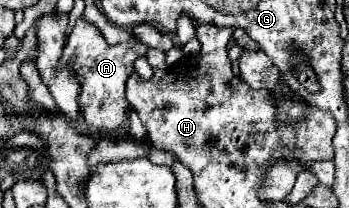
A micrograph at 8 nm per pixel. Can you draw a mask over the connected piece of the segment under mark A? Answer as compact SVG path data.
M83 17L77 19L67 37L61 65L75 57L73 69L81 83L79 105L89 125L89 135L113 135L127 125L127 113L131 107L125 101L125 81L129 73L133 73L133 61L145 53L147 47L134 38L126 43L107 45L107 41L101 37L101 31L97 31L93 23L87 23Z

